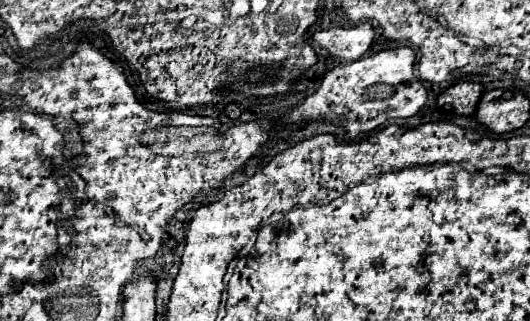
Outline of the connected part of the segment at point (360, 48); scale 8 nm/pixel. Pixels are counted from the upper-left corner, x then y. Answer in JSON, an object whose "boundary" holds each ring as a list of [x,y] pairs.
{"boundary":[[[369,22],[353,26],[353,28],[329,28],[313,34],[313,40],[327,48],[333,56],[339,56],[347,62],[359,60],[371,46],[375,38],[375,30]]]}

